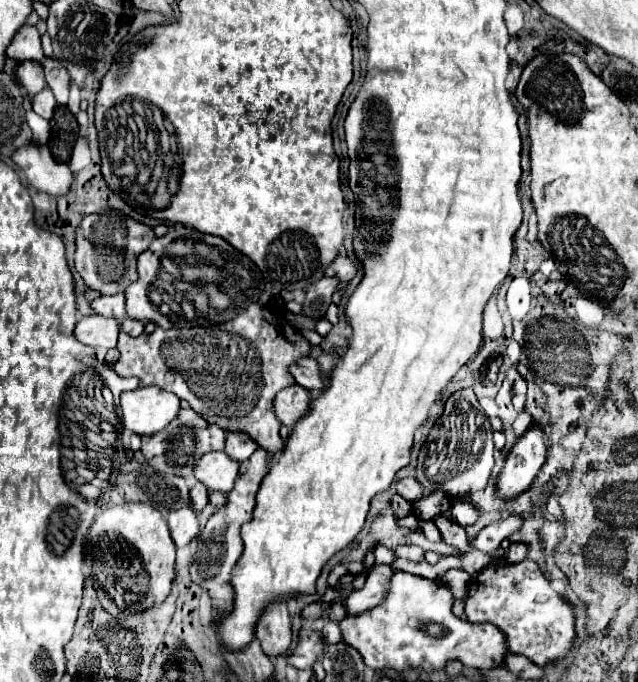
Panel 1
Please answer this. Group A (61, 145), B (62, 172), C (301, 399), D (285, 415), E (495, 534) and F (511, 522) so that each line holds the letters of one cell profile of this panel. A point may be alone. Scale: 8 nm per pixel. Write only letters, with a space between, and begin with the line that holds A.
A
B
C D
E F

